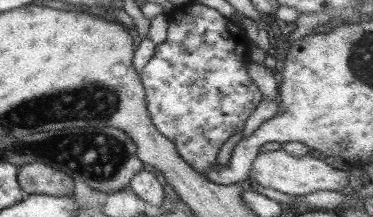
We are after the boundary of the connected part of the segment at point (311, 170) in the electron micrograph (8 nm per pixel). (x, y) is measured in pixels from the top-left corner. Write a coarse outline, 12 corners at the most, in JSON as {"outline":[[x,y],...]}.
{"outline":[[282,148],[247,175],[284,195],[346,191],[348,171]]}

